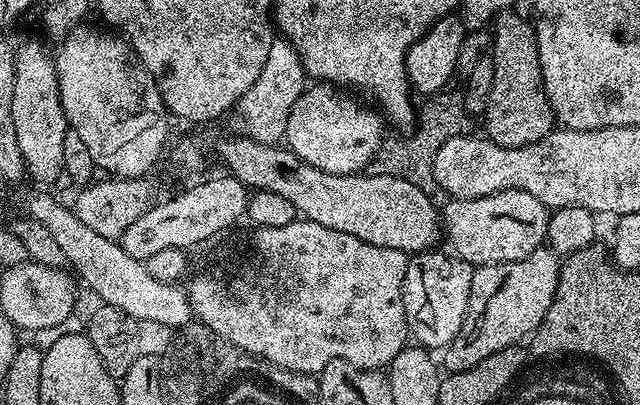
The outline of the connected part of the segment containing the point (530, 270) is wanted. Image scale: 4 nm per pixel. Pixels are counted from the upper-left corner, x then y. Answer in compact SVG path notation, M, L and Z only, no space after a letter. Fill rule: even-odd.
M541 245L522 261L475 268L465 319L457 335L442 351L443 370L451 373L470 369L478 365L478 361L486 361L490 353L504 351L519 344L524 334L535 332L554 301L561 262L561 256L551 247Z

